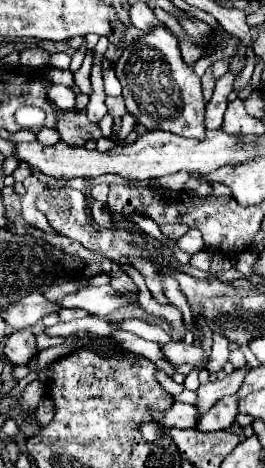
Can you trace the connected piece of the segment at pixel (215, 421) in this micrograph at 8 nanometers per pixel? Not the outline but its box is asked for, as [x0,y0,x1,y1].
[196,395,238,433]

